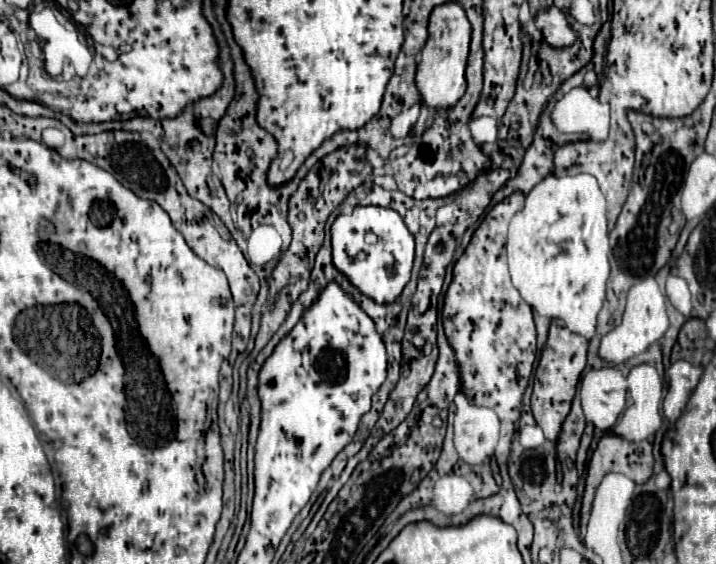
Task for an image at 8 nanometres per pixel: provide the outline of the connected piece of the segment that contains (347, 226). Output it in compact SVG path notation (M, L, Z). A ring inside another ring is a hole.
M355 206L351 214L339 214L331 226L333 238L333 264L347 276L347 280L367 298L389 304L399 298L405 284L411 278L415 242L413 234L407 230L403 218L395 210L379 206ZM373 232L377 244L367 244L365 234Z

